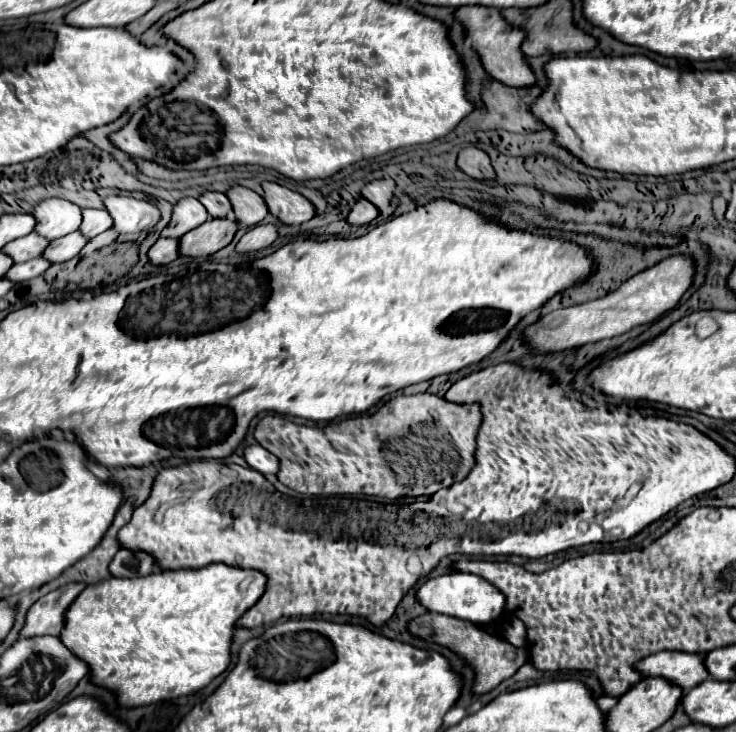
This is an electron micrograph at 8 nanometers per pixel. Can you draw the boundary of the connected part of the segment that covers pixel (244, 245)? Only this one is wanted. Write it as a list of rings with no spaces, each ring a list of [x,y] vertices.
[[[257,224],[253,226],[239,242],[237,242],[237,252],[253,252],[269,246],[271,242],[277,240],[277,228],[273,224]]]

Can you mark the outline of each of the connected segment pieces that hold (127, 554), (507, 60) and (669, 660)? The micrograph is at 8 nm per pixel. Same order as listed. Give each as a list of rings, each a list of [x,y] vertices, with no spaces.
[[[121,548],[111,566],[109,566],[111,574],[113,576],[125,576],[125,578],[133,578],[133,576],[147,576],[147,574],[153,574],[157,572],[157,562],[155,562],[155,556],[149,554],[149,552],[143,552],[143,550],[137,550],[137,552],[131,552],[127,548]]]
[[[465,6],[465,8],[459,8],[457,10],[457,18],[467,26],[469,34],[471,34],[471,40],[475,44],[475,48],[479,50],[481,54],[481,60],[483,60],[483,66],[485,70],[501,80],[503,84],[507,86],[531,86],[537,82],[537,76],[533,74],[523,50],[521,50],[521,44],[525,42],[525,36],[527,32],[523,28],[515,28],[511,26],[499,12],[499,8],[489,8],[489,6]]]
[[[657,652],[635,664],[635,668],[643,676],[663,676],[685,692],[709,678],[703,670],[703,656],[691,652]]]

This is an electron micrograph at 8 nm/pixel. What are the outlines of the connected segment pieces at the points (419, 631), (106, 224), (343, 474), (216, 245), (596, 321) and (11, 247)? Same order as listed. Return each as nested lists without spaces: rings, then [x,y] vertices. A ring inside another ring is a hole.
[[[425,612],[409,622],[409,630],[415,636],[421,636],[425,640],[433,640],[433,642],[447,646],[453,652],[461,654],[477,672],[477,680],[473,684],[475,694],[485,694],[485,692],[493,690],[505,678],[511,678],[529,660],[527,648],[515,648],[505,638],[491,636],[467,620],[459,620],[459,618],[451,618],[451,616],[443,616],[443,614],[435,614],[435,612]],[[505,668],[507,668],[507,672],[505,672]]]
[[[85,208],[83,210],[83,222],[79,226],[79,230],[83,232],[85,238],[95,238],[97,234],[109,230],[113,226],[111,216],[107,210],[93,210],[93,208]]]
[[[435,394],[397,396],[377,412],[359,414],[327,426],[293,424],[281,416],[267,414],[255,428],[255,440],[273,452],[279,462],[279,480],[300,494],[311,497],[373,495],[395,500],[399,496],[431,496],[439,488],[461,482],[475,464],[475,436],[481,426],[479,404],[451,404]]]
[[[209,218],[199,228],[179,238],[179,252],[183,256],[211,256],[225,248],[237,232],[237,222],[231,218]]]
[[[687,254],[667,256],[655,266],[629,278],[617,290],[609,292],[599,300],[571,306],[571,308],[561,308],[547,314],[537,324],[529,326],[525,330],[525,336],[539,352],[557,352],[557,350],[567,350],[589,342],[619,336],[623,332],[629,332],[635,326],[655,322],[665,312],[673,310],[681,300],[681,296],[691,288],[695,274],[697,274],[697,264],[691,256]]]
[[[31,232],[29,236],[23,236],[23,238],[7,244],[7,248],[3,248],[3,252],[9,254],[15,262],[27,262],[27,260],[43,256],[47,244],[49,244],[49,240],[43,240],[43,236]]]

